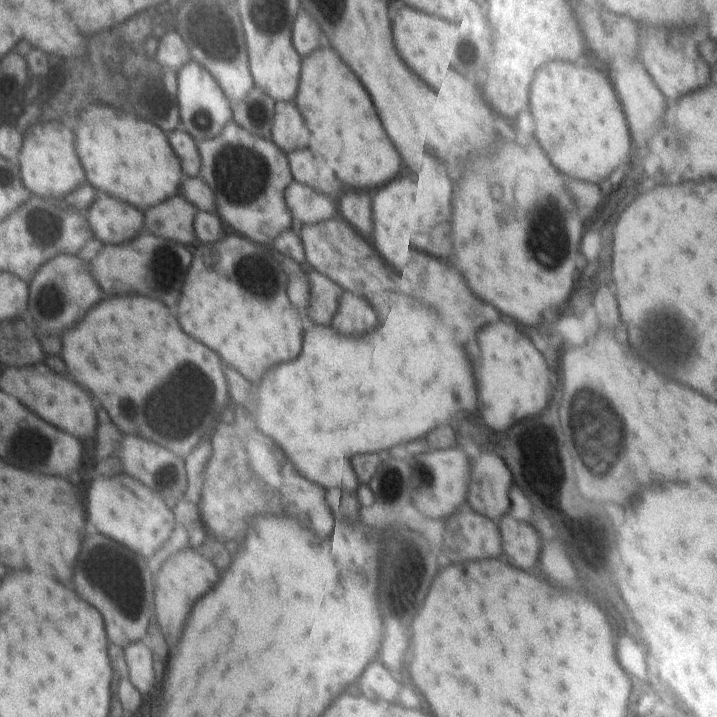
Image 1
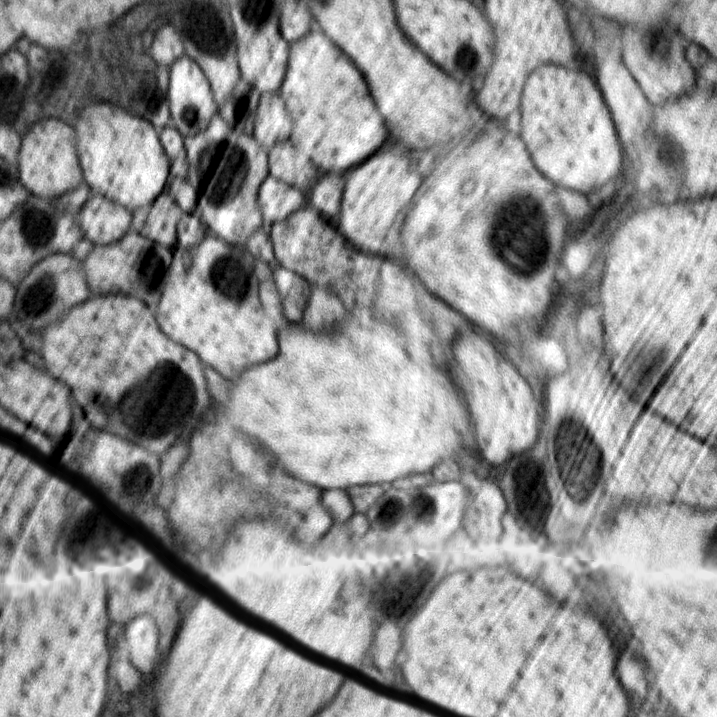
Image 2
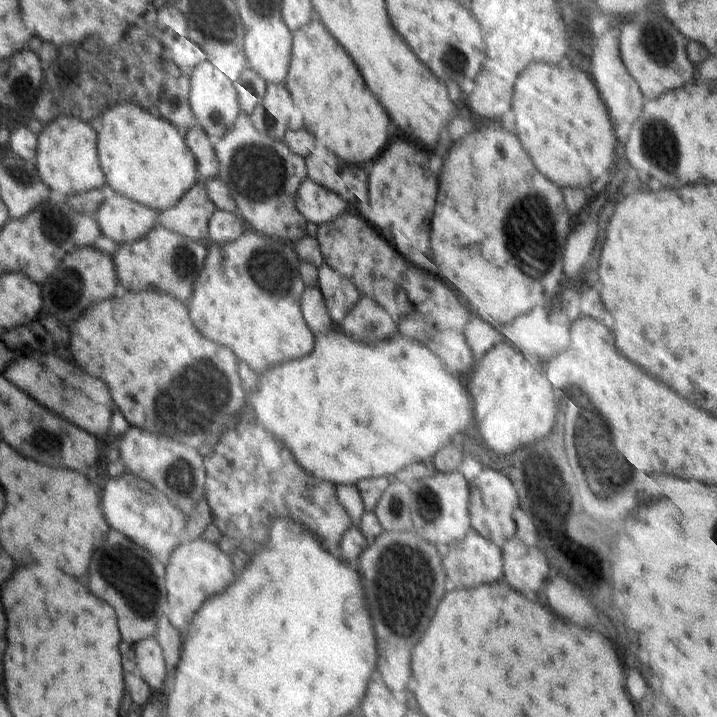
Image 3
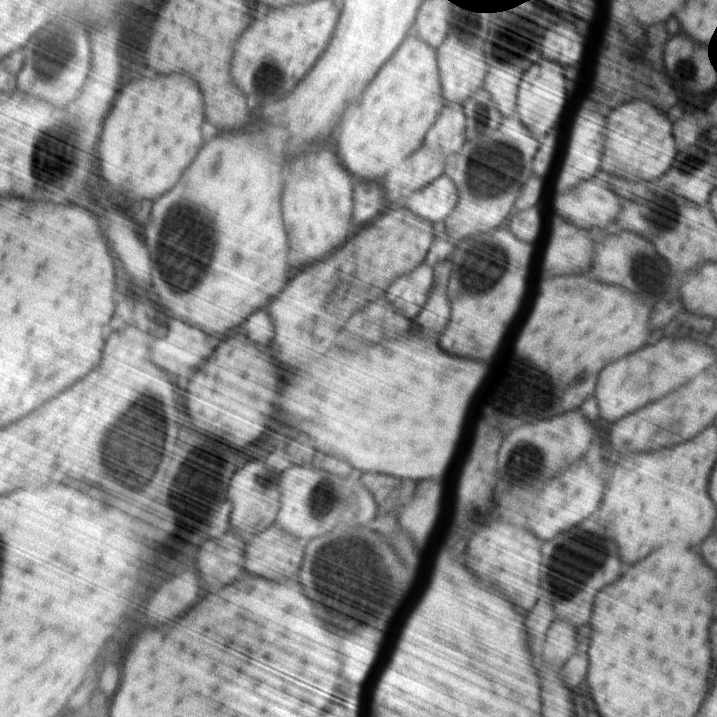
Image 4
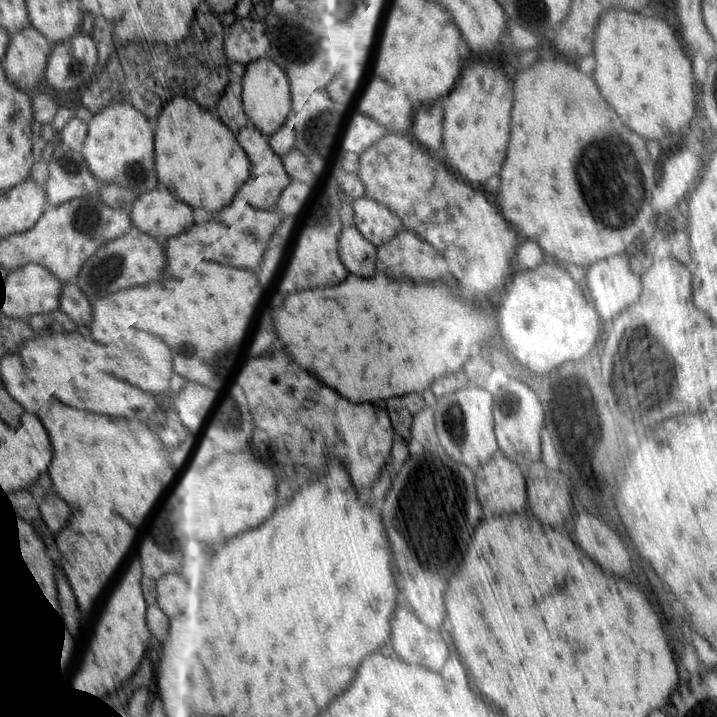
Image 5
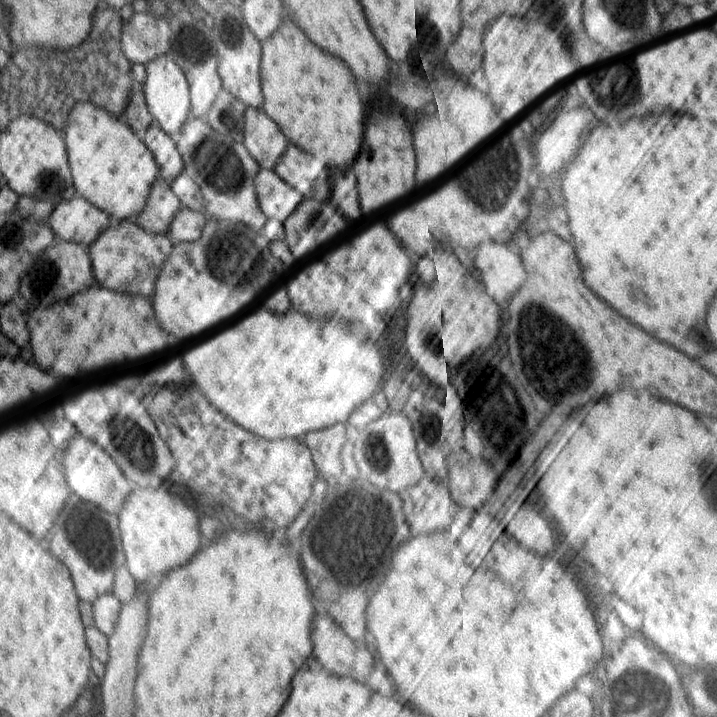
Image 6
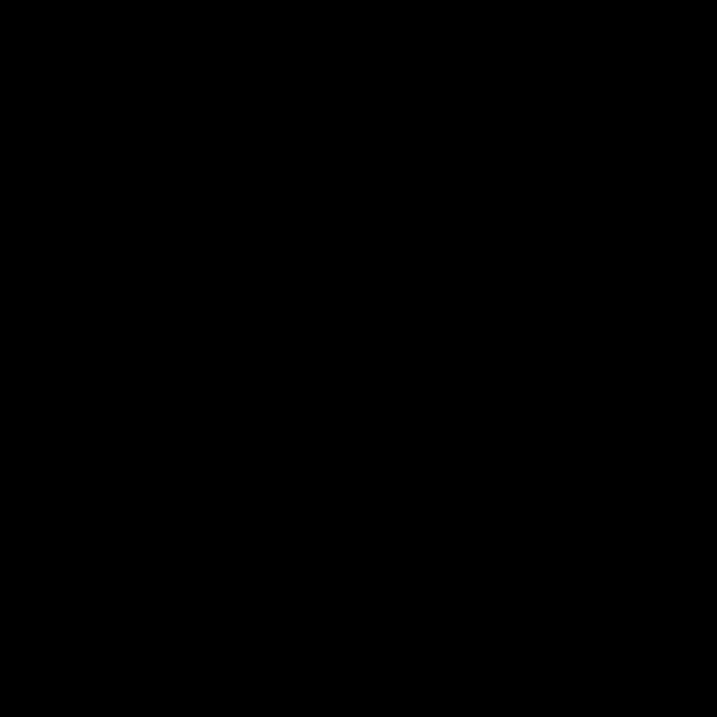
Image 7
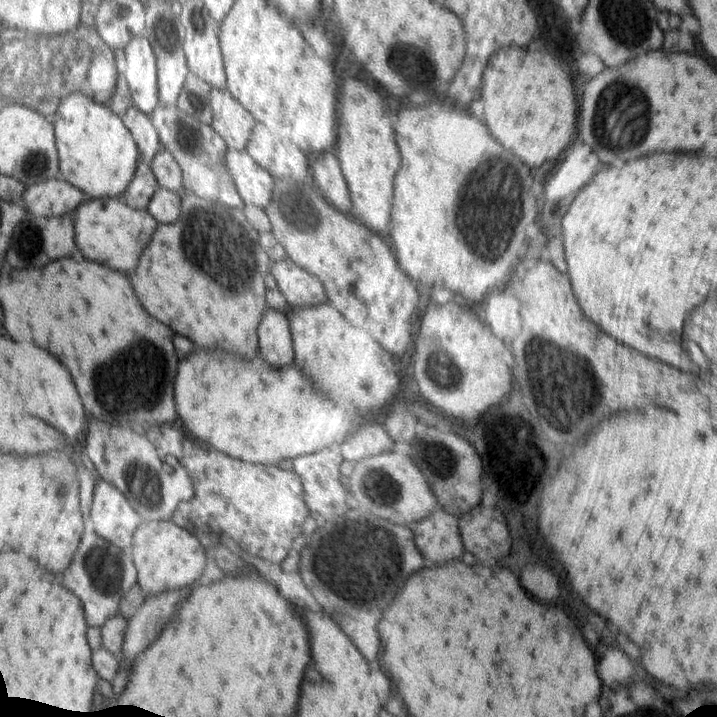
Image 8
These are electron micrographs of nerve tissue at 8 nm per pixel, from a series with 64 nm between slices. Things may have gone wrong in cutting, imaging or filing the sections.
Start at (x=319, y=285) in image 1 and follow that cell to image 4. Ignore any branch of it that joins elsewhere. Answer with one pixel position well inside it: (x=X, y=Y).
(x=407, y=295)

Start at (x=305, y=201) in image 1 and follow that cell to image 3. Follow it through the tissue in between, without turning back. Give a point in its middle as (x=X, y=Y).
(x=318, y=205)

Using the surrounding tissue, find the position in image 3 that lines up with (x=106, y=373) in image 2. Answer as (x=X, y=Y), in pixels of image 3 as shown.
(x=141, y=371)

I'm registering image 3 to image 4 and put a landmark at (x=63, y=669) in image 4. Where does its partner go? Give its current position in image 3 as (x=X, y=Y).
(x=680, y=675)

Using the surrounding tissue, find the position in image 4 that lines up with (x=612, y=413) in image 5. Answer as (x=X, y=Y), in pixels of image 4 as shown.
(x=160, y=482)

